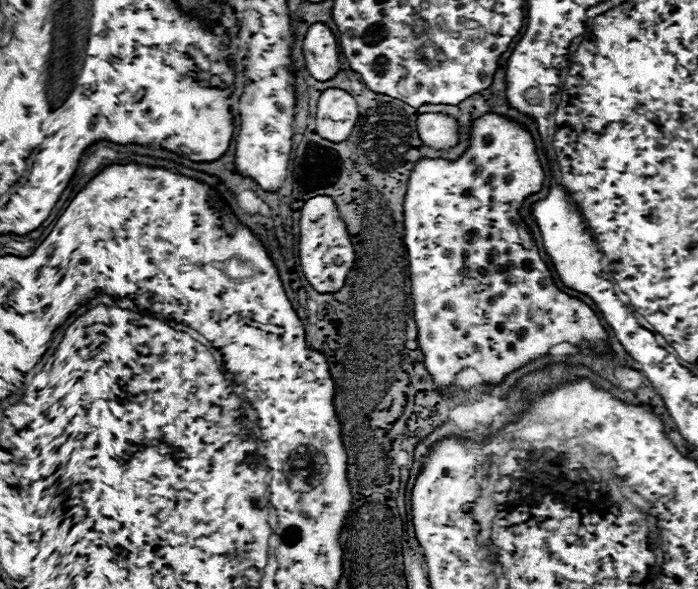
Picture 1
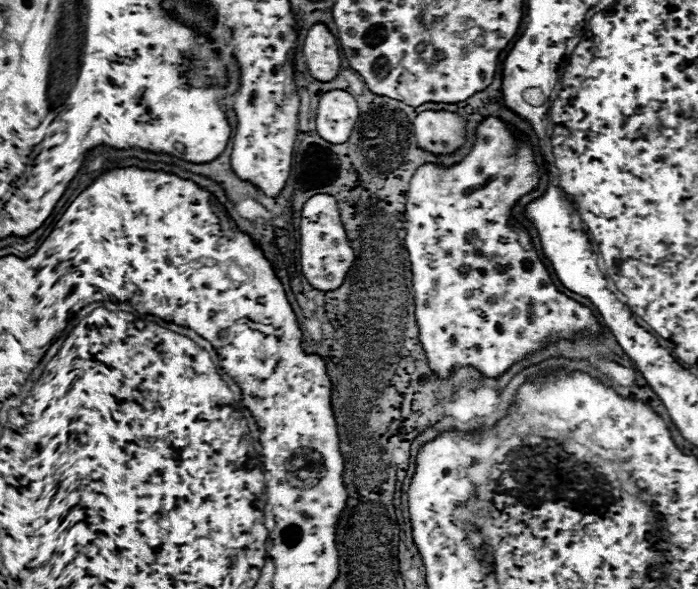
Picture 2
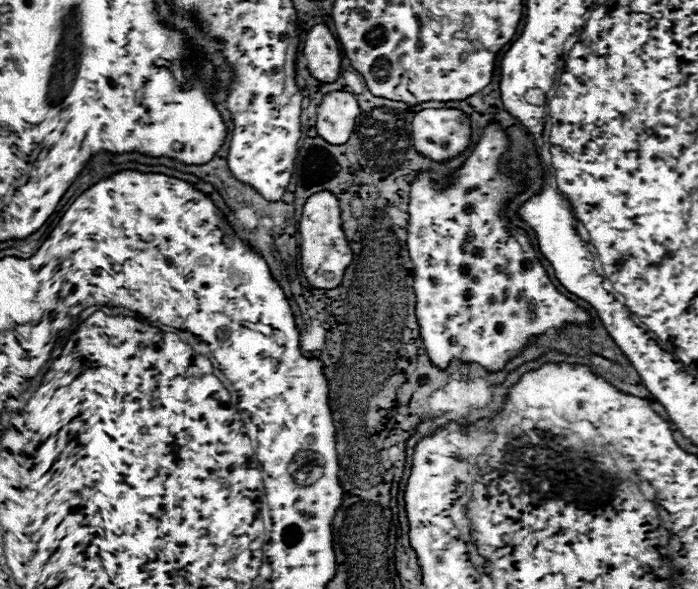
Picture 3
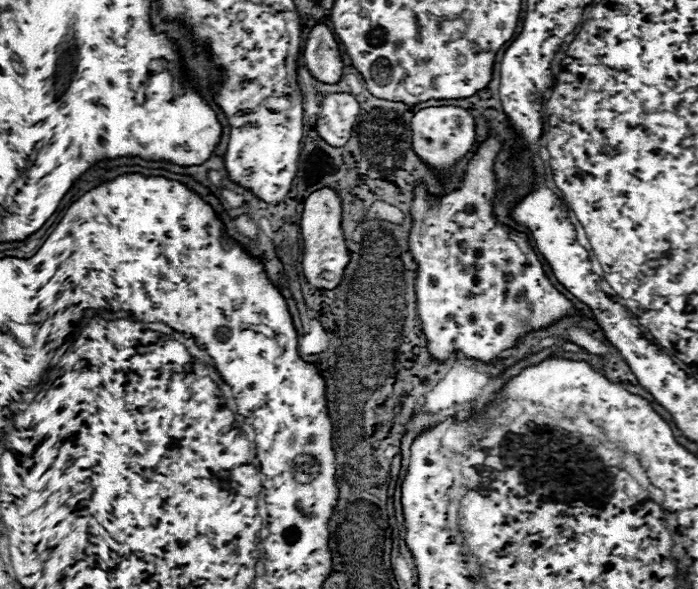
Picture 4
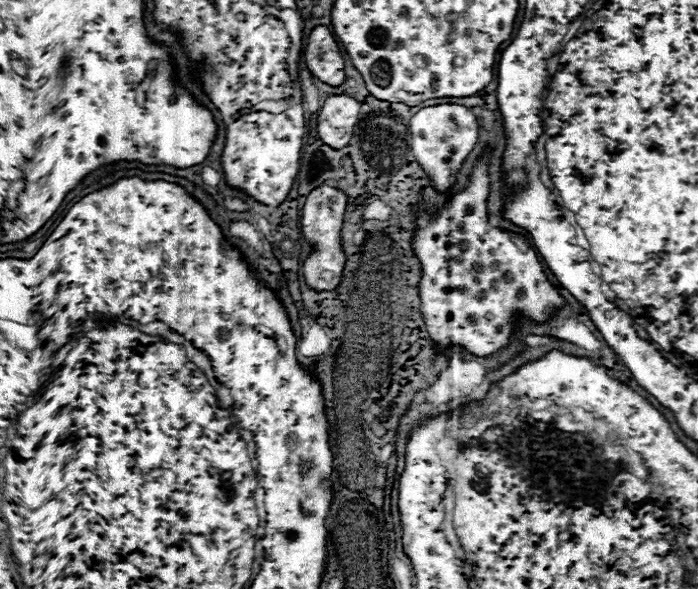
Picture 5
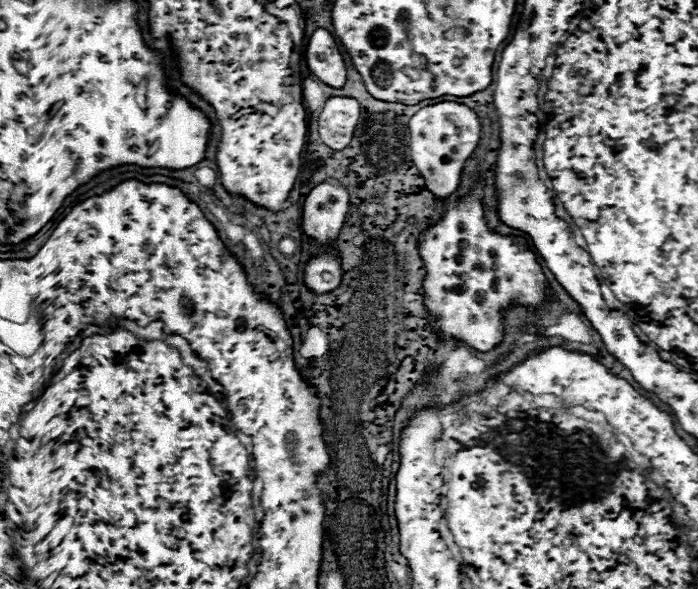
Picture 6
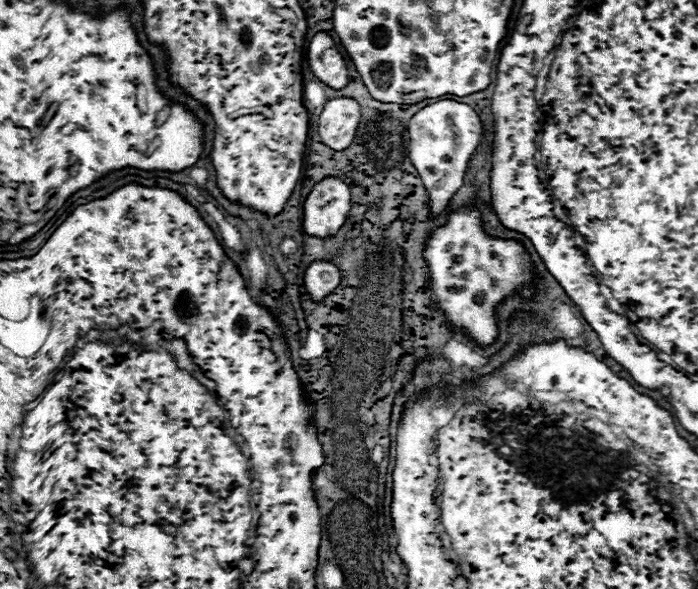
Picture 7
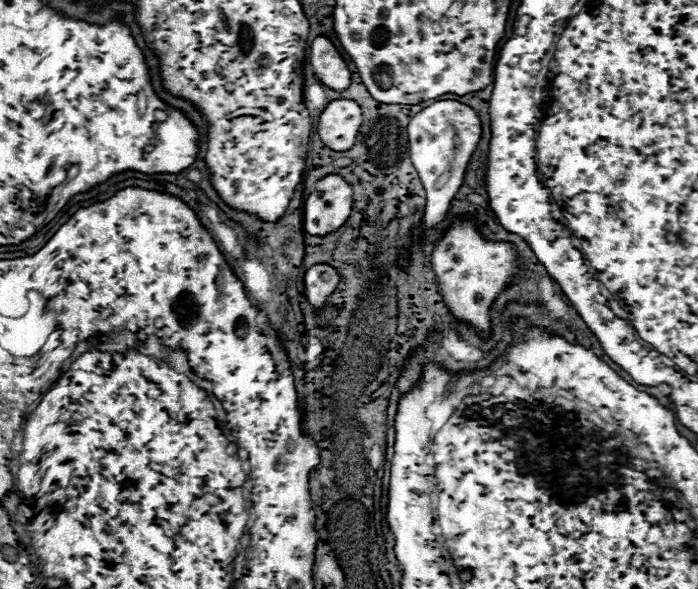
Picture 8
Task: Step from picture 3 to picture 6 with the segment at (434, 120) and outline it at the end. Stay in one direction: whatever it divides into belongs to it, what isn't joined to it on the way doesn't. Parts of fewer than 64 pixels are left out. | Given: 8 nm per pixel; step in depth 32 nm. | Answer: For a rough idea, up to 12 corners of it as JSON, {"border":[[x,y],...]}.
{"border":[[440,102],[408,122],[426,186],[446,200],[480,140],[464,104]]}

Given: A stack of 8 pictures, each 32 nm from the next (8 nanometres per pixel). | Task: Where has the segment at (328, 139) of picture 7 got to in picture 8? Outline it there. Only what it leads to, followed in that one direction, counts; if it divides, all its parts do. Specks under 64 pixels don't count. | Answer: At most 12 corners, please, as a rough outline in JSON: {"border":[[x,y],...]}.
{"border":[[332,100],[318,120],[334,152],[356,142],[362,124],[354,100]]}

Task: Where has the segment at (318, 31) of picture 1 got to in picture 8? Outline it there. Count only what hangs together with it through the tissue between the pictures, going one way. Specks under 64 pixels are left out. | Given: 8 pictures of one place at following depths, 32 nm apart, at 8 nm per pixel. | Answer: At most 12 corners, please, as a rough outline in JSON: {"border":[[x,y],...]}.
{"border":[[326,36],[310,44],[314,76],[332,90],[350,84],[350,70]]}

